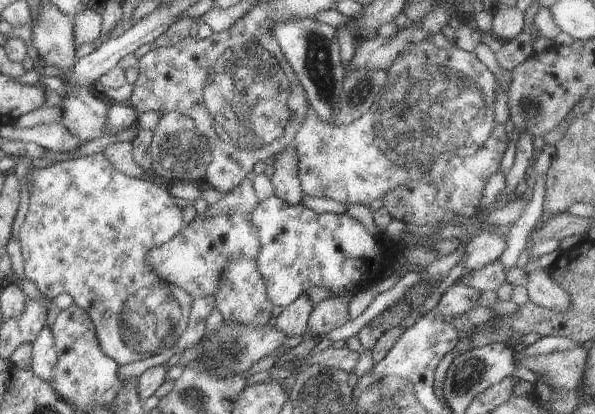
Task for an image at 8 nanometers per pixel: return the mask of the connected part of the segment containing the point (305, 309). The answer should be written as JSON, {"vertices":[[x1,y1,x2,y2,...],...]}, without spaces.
{"vertices":[[305,293,296,295,295,299,278,315,275,327,287,337,306,335,308,318,314,306,313,301]]}

